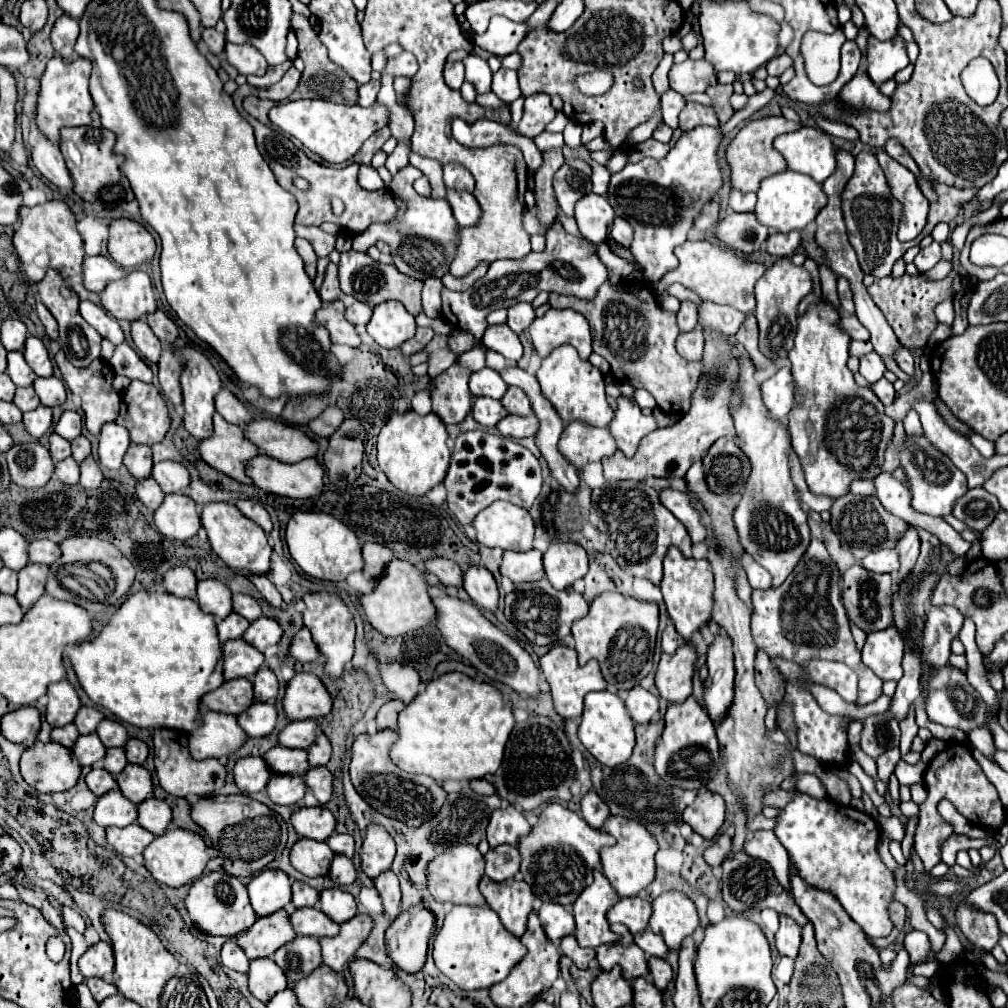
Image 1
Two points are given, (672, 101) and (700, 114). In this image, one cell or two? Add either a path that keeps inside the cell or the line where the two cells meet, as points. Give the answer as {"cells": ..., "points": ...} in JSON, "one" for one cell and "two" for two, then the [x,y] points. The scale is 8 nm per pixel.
{"cells":"two","points":[[678,127],[678,118],[681,114],[681,111],[685,108],[686,103]]}

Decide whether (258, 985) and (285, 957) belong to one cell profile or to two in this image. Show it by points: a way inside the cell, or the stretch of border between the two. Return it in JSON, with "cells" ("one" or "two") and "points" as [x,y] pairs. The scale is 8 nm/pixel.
{"cells":"two","points":[[273,957],[275,963],[279,965],[279,967],[281,967],[283,973],[285,973],[285,975],[287,976],[289,985]]}

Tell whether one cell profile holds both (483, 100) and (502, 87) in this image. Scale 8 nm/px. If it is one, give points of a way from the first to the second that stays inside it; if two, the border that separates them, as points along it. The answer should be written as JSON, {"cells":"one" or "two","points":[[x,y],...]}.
{"cells":"two","points":[[492,92],[501,101],[503,101],[503,103],[506,103],[506,106]]}

